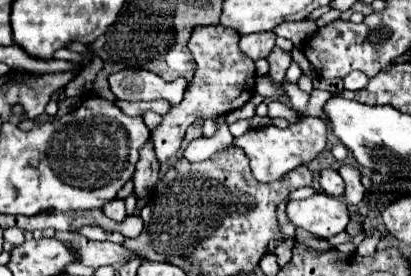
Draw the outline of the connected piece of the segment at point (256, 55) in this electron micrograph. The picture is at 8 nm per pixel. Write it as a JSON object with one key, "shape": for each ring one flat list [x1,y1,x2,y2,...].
{"shape":[[260,32,260,34,248,34,240,38,240,50,250,58,250,60,260,60,266,58,272,48,274,48,276,34,274,32]]}

